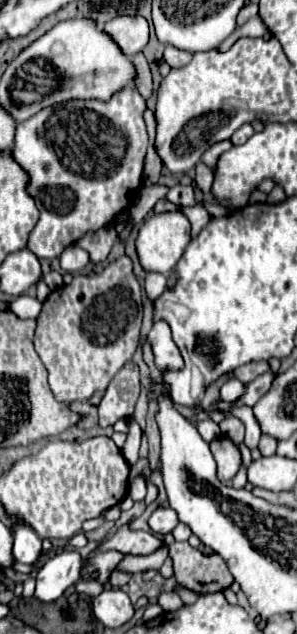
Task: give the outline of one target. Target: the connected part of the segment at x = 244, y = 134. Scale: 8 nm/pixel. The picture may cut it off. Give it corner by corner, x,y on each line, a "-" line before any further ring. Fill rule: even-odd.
245,124
245,126
241,126
235,134
233,134
233,138
231,138
231,142
235,144
235,146
239,146
239,144
245,144
251,136
255,134
255,130
251,128
251,124

